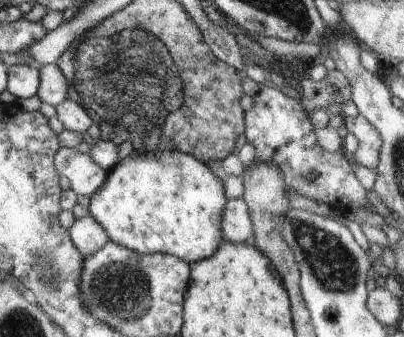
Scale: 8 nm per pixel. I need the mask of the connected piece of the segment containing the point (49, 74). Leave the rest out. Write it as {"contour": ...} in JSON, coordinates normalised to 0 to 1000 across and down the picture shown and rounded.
{"contour":[[[139,190],[97,199],[97,214],[99,258],[94,258],[89,282],[99,288],[104,303],[139,318],[168,291],[171,246]]]}

